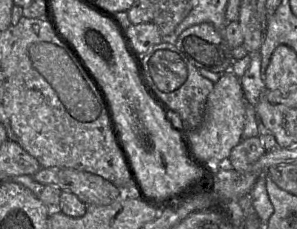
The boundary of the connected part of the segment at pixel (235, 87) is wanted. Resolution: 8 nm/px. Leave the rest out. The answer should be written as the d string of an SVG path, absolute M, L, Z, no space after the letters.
M225 72L206 101L205 114L197 129L189 130L189 140L195 155L208 168L226 163L231 150L242 140L246 118L246 99L238 78L233 72Z

